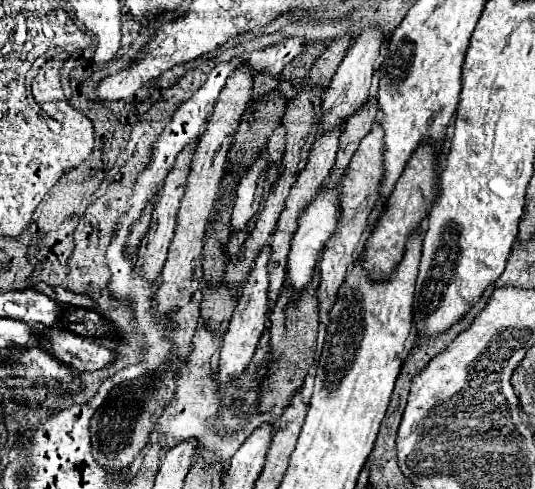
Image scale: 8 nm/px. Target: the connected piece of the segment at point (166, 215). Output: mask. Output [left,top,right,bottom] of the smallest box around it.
[136,143,196,279]

